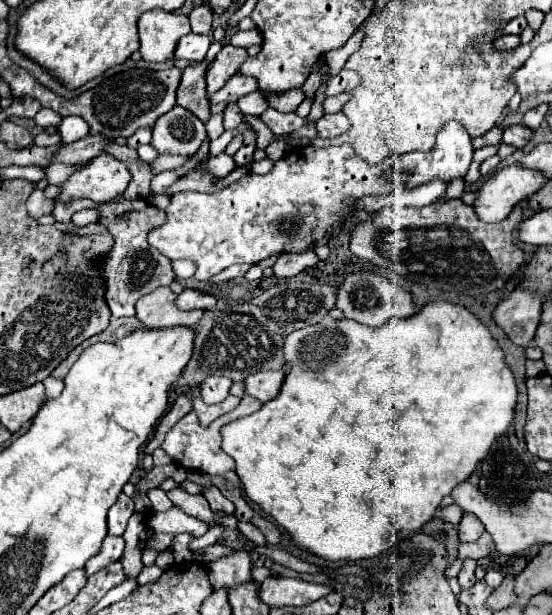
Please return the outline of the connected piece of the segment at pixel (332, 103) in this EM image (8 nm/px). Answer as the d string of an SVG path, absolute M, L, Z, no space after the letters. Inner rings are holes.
M347 92L347 96L339 94L339 96L333 96L333 98L325 98L323 108L325 108L325 112L339 112L347 104L347 100L349 100L349 92Z

